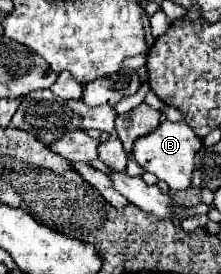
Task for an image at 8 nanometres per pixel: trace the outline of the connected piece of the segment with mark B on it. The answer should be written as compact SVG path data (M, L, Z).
M161 122L153 132L137 138L131 148L131 158L145 170L167 182L171 190L185 190L191 186L191 172L195 166L195 152L201 148L201 138L193 134L187 122Z

